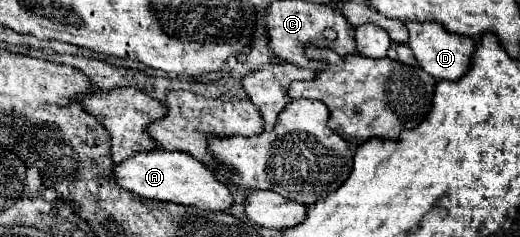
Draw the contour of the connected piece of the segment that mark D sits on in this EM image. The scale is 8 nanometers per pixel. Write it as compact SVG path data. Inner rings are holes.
M407 22L407 30L409 30L411 52L415 54L419 66L435 80L457 80L467 72L475 48L473 38L451 34L439 22Z

